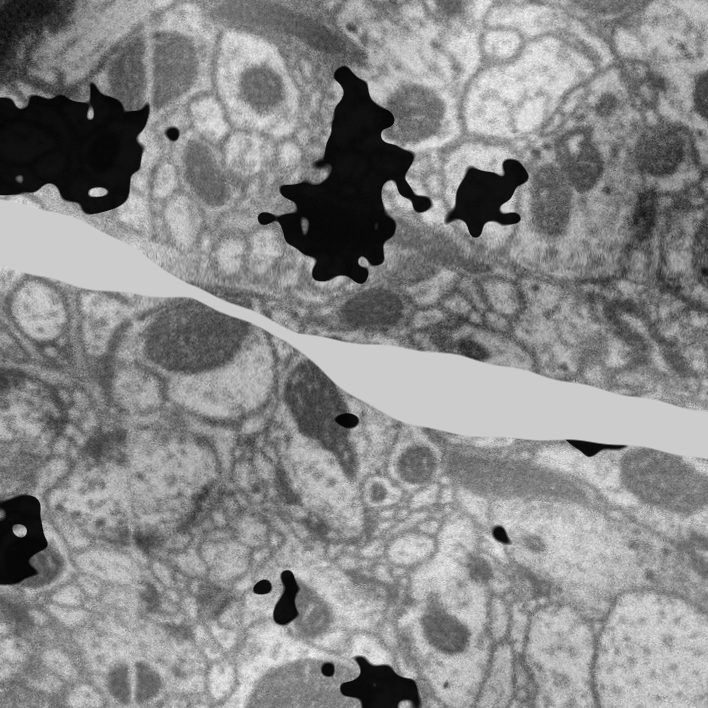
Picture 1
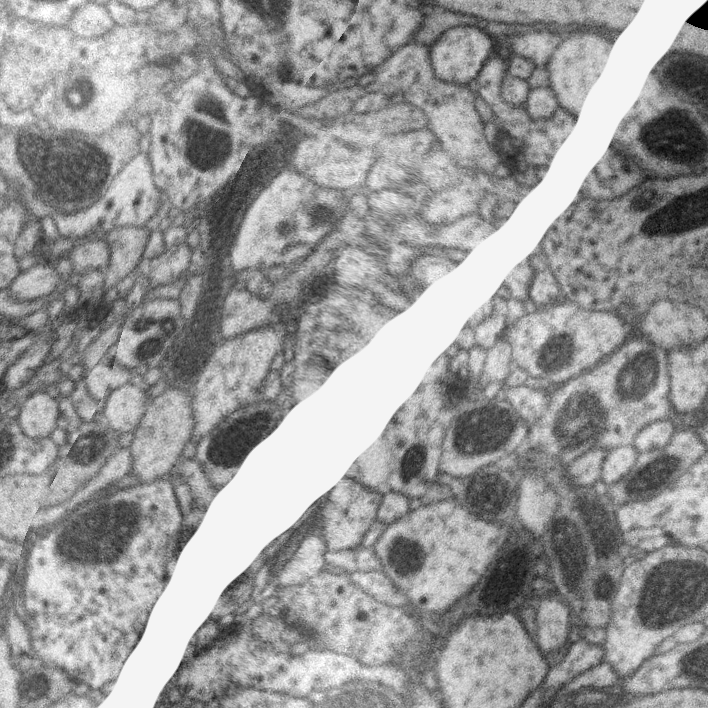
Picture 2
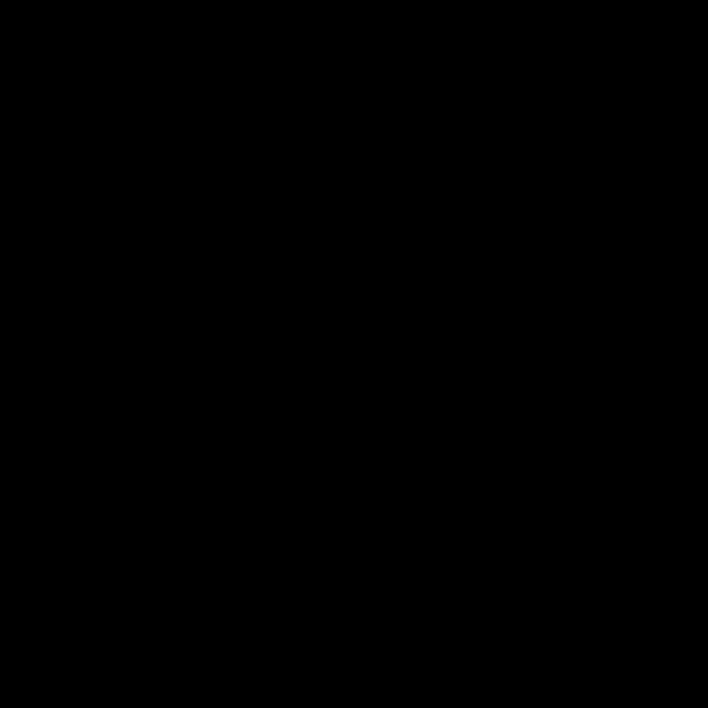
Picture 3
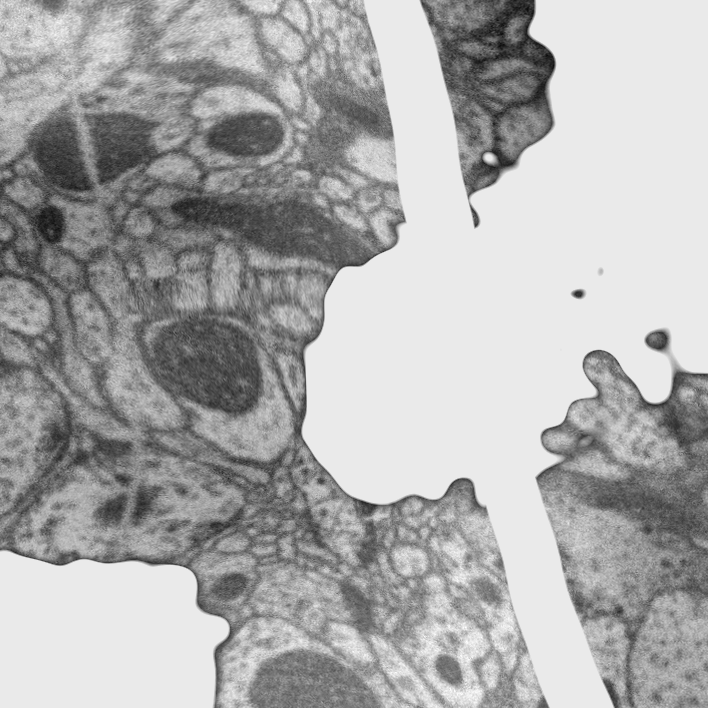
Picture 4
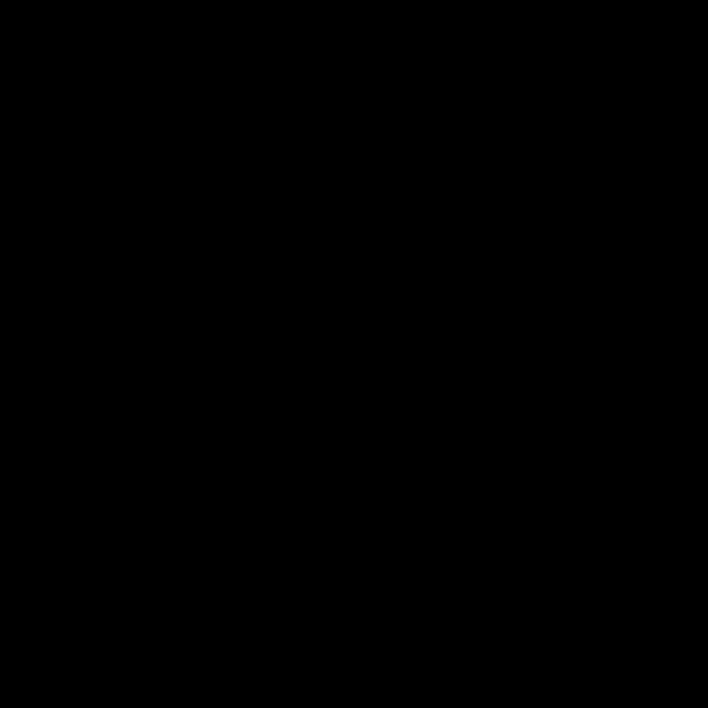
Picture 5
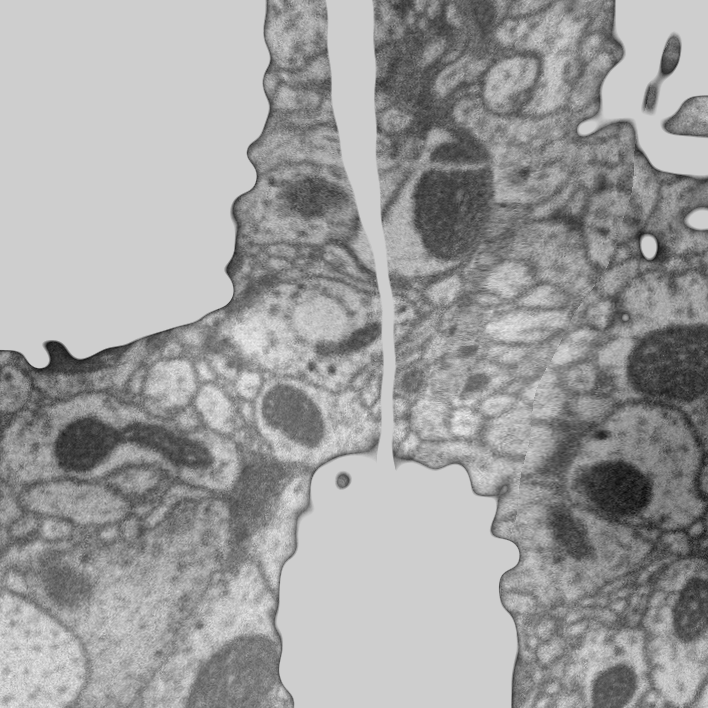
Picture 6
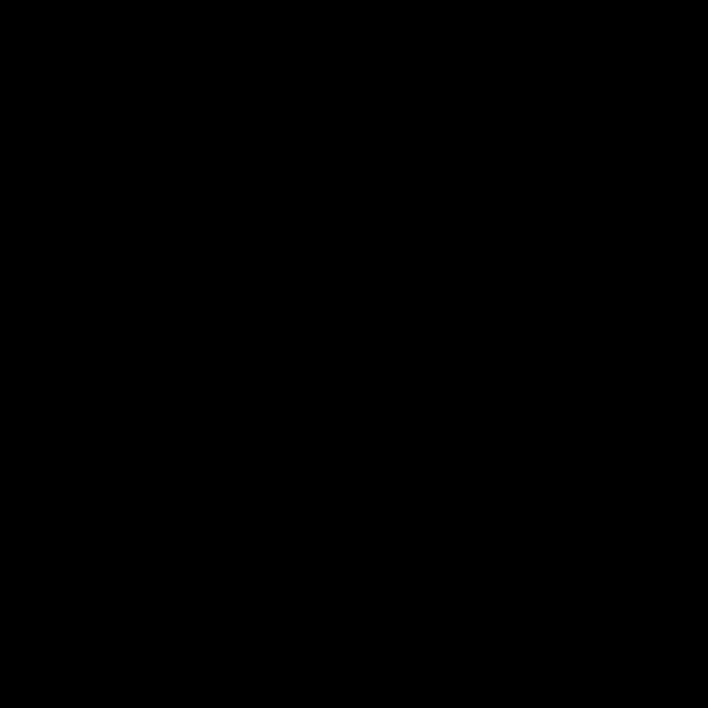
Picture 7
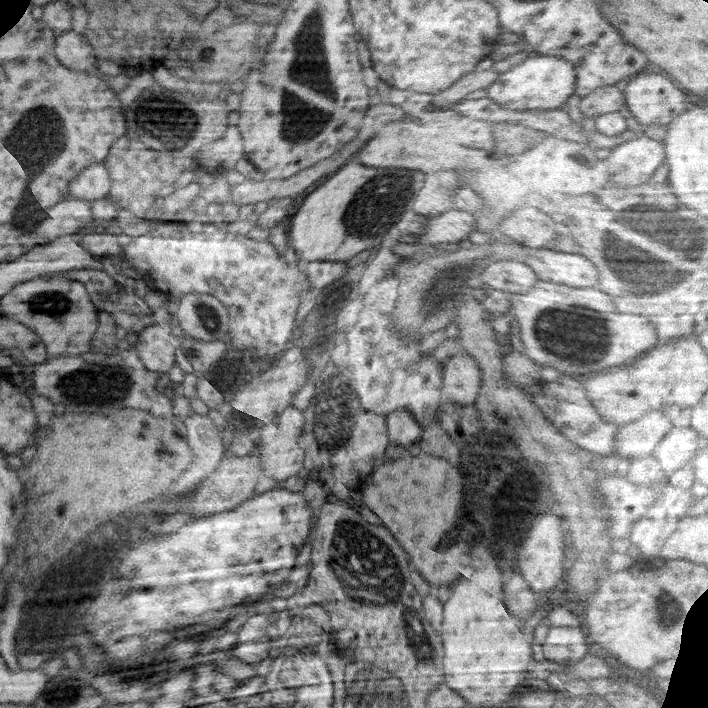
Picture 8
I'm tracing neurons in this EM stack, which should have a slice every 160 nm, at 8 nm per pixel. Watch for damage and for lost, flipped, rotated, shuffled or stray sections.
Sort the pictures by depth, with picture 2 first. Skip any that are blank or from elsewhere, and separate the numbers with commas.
2, 8, 4, 1, 6

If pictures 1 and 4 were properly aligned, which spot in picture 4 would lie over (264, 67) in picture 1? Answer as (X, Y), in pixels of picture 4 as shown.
(249, 115)

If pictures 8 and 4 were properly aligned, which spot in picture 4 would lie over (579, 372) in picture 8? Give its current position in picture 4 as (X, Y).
(287, 116)

